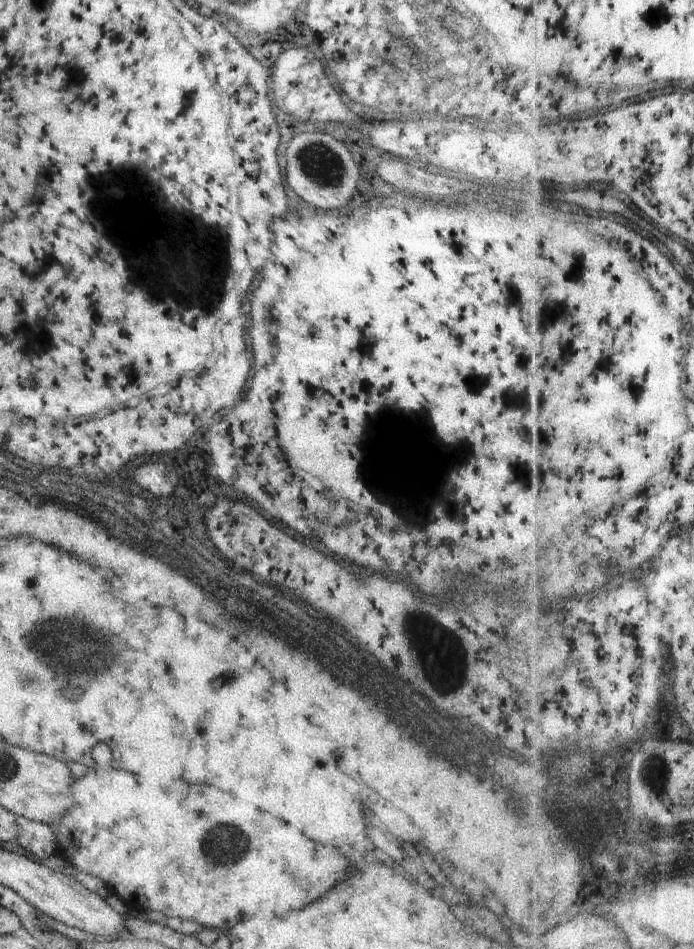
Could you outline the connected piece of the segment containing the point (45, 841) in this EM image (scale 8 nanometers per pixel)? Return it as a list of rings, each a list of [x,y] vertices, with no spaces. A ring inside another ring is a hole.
[[[15,816],[16,824],[18,824],[18,838],[16,842],[25,848],[28,852],[36,854],[41,861],[57,855],[56,838],[54,838],[54,830],[49,824],[36,822],[22,816]]]

